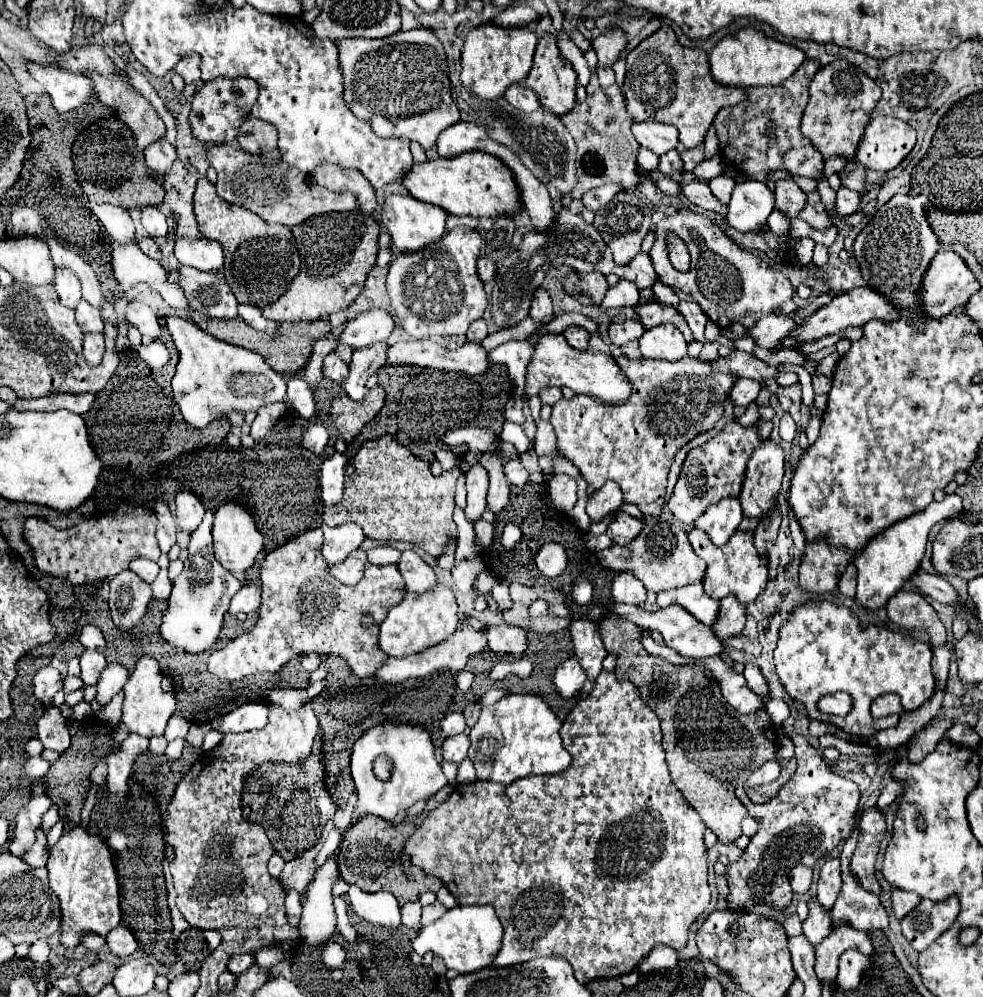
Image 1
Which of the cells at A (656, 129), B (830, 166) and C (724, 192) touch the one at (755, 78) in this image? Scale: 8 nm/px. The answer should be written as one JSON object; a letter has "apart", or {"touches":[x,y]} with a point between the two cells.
{"A":"apart","B":"apart","C":"apart"}

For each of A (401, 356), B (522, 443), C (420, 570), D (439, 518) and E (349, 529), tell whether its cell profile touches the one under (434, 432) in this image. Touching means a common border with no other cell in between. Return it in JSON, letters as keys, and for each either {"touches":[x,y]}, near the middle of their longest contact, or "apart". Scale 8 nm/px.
{"A":{"touches":[437,369]},"B":{"touches":[502,427]},"C":"apart","D":{"touches":[399,444]},"E":"apart"}

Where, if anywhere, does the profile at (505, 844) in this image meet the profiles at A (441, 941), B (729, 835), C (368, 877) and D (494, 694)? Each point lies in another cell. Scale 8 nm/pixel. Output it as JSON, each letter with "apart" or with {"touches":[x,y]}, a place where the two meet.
{"A":{"touches":[497,916]},"B":{"touches":[663,747]},"C":{"touches":[413,863]},"D":"apart"}

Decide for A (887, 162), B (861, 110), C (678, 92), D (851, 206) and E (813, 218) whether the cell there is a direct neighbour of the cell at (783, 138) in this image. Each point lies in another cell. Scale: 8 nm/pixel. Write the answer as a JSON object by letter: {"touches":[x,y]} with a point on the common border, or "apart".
{"A":"apart","B":{"touches":[802,116]},"C":{"touches":[730,106]},"D":{"touches":[836,210]},"E":{"touches":[827,213]}}

